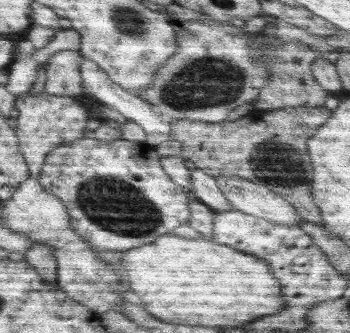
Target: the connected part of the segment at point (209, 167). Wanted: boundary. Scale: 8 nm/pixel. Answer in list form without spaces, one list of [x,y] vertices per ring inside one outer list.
[[[325,106],[283,107],[267,112],[247,114],[234,121],[206,122],[171,119],[169,139],[182,145],[180,155],[210,176],[226,172],[252,183],[265,186],[281,198],[290,201],[303,220],[323,224],[321,211],[311,199],[312,161],[309,159],[308,139],[331,117]]]

